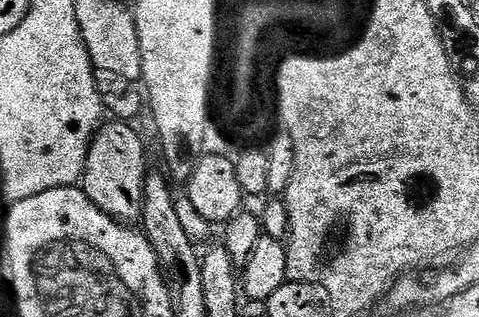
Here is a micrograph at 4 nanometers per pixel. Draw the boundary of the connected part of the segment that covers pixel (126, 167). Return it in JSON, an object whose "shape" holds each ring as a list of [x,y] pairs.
{"shape":[[[119,120],[102,124],[89,145],[87,164],[80,179],[84,193],[98,210],[129,226],[135,225],[143,214],[144,181],[148,173],[145,139],[132,127],[131,123]]]}

